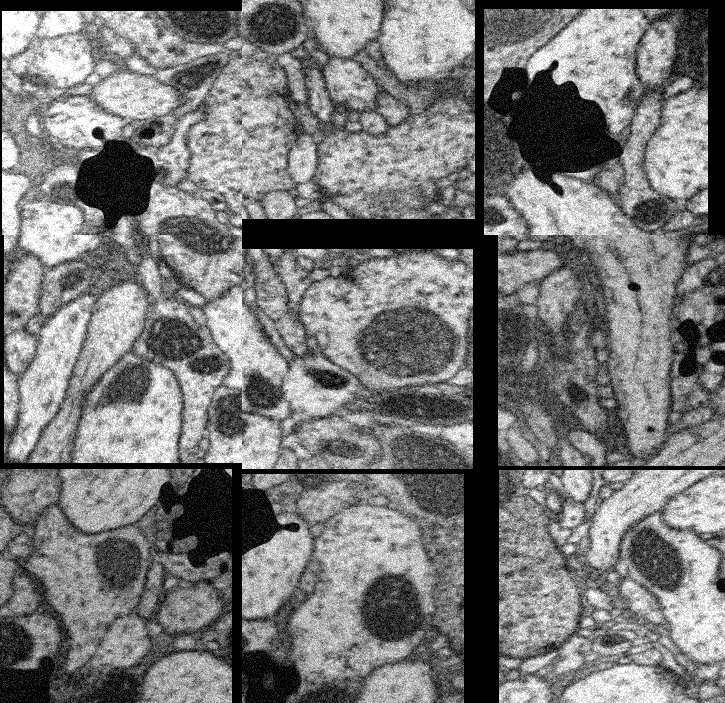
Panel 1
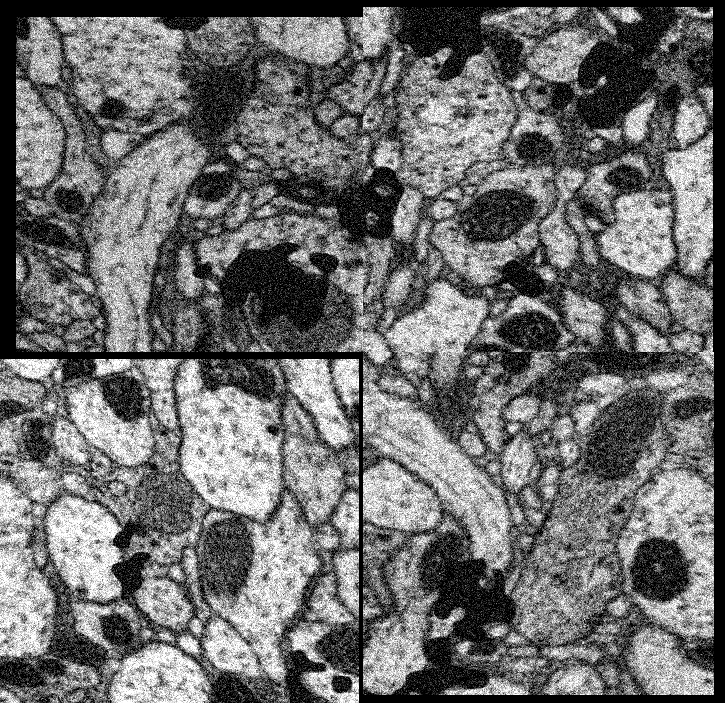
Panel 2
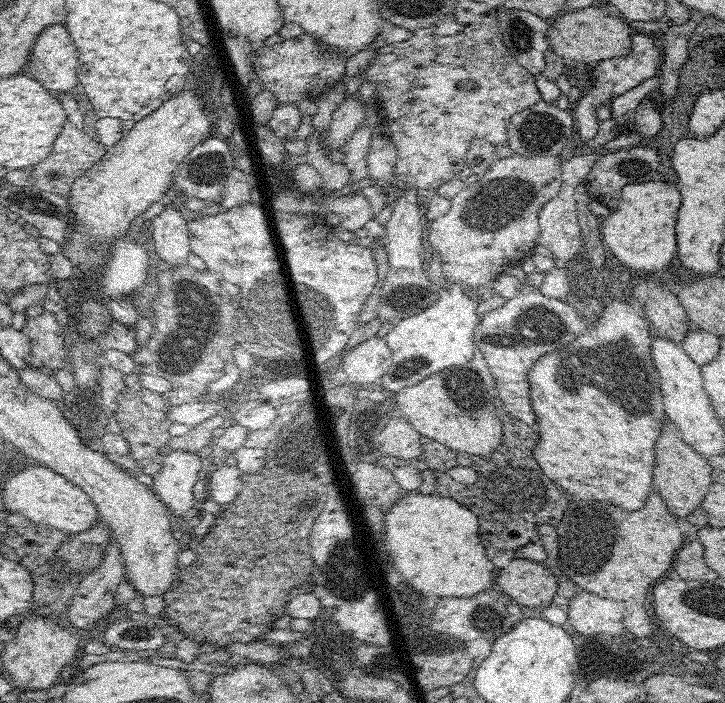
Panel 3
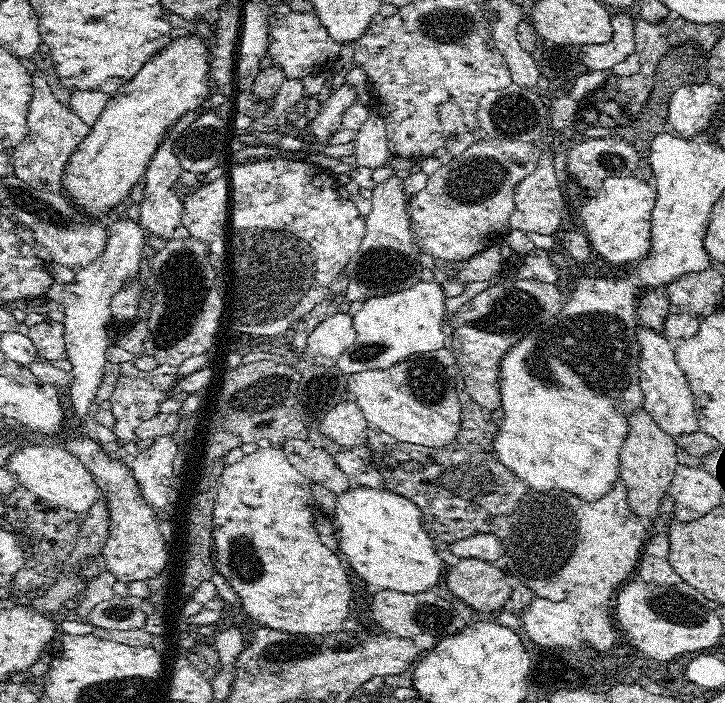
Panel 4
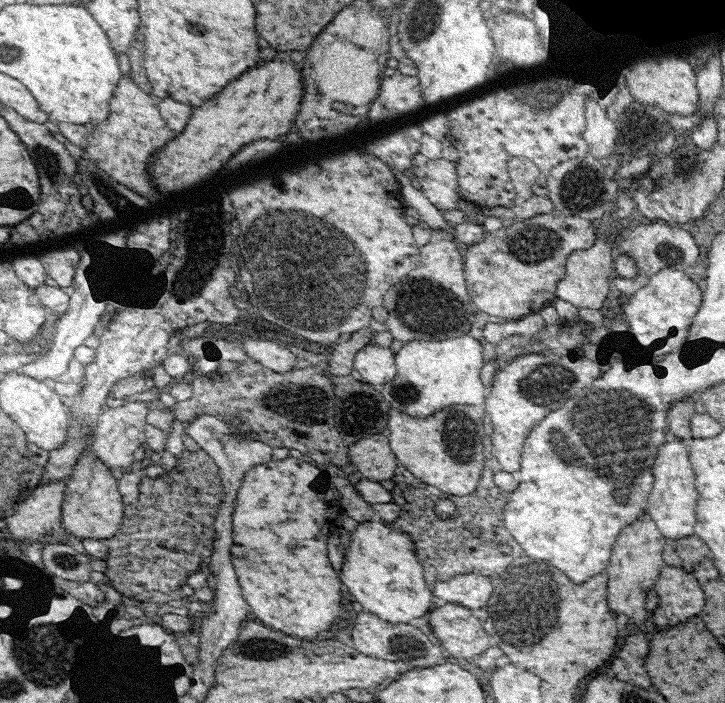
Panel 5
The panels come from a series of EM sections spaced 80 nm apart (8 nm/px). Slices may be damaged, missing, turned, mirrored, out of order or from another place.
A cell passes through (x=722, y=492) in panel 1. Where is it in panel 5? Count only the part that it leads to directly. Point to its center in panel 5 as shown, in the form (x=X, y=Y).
(x=43, y=416)

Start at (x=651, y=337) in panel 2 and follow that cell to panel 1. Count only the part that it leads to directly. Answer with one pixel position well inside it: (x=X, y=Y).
(x=41, y=391)

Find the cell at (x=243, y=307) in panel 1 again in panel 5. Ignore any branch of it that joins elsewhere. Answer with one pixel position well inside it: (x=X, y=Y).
(x=430, y=377)

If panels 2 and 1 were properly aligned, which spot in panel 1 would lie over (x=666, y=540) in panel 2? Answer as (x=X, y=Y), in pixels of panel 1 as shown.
(x=384, y=581)

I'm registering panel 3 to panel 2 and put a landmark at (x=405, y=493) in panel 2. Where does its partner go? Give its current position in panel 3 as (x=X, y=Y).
(x=50, y=490)

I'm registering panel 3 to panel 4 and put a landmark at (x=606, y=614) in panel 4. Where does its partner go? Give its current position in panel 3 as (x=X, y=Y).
(x=645, y=612)

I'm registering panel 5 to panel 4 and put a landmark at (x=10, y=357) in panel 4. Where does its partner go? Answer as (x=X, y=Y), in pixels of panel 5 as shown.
(x=19, y=269)

